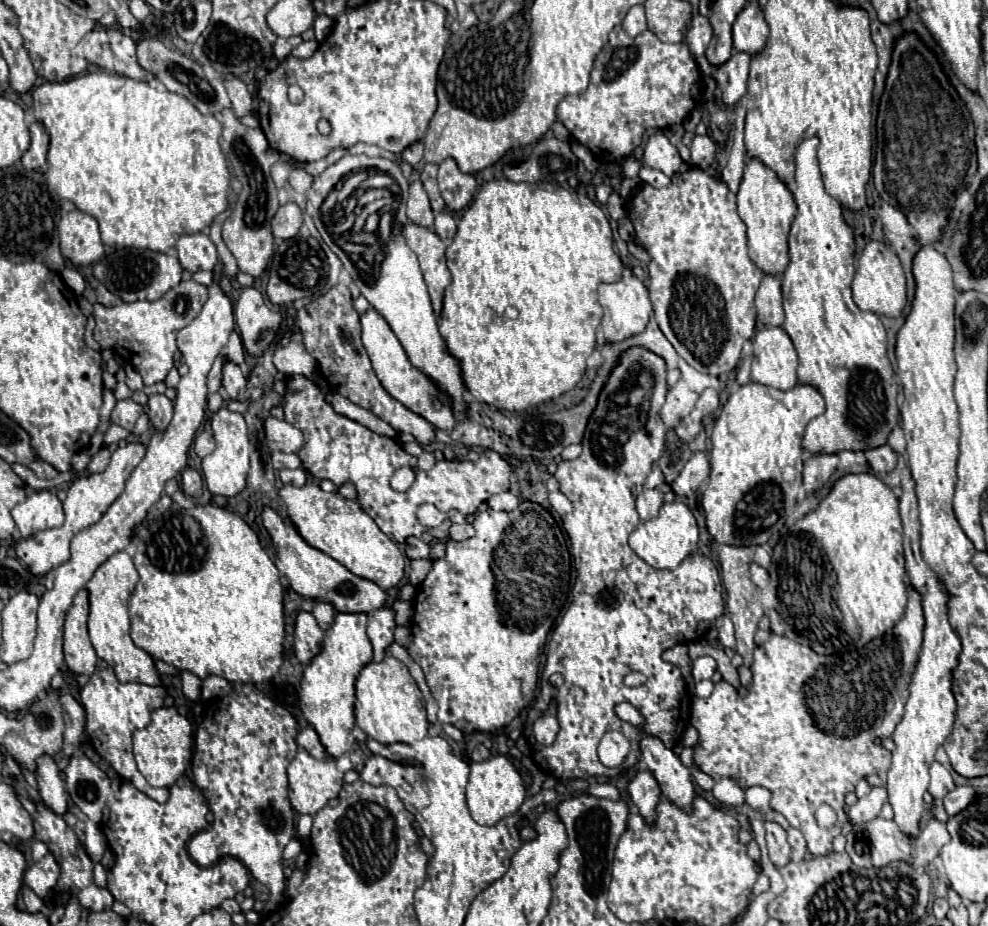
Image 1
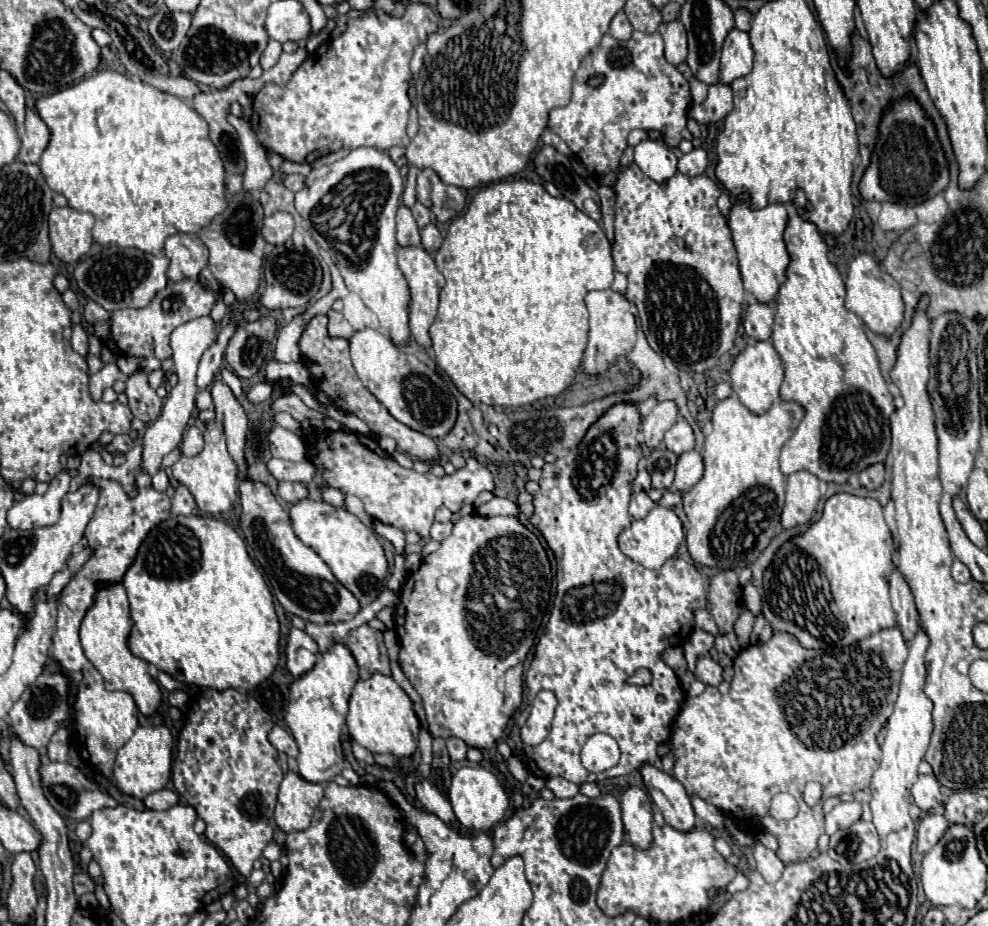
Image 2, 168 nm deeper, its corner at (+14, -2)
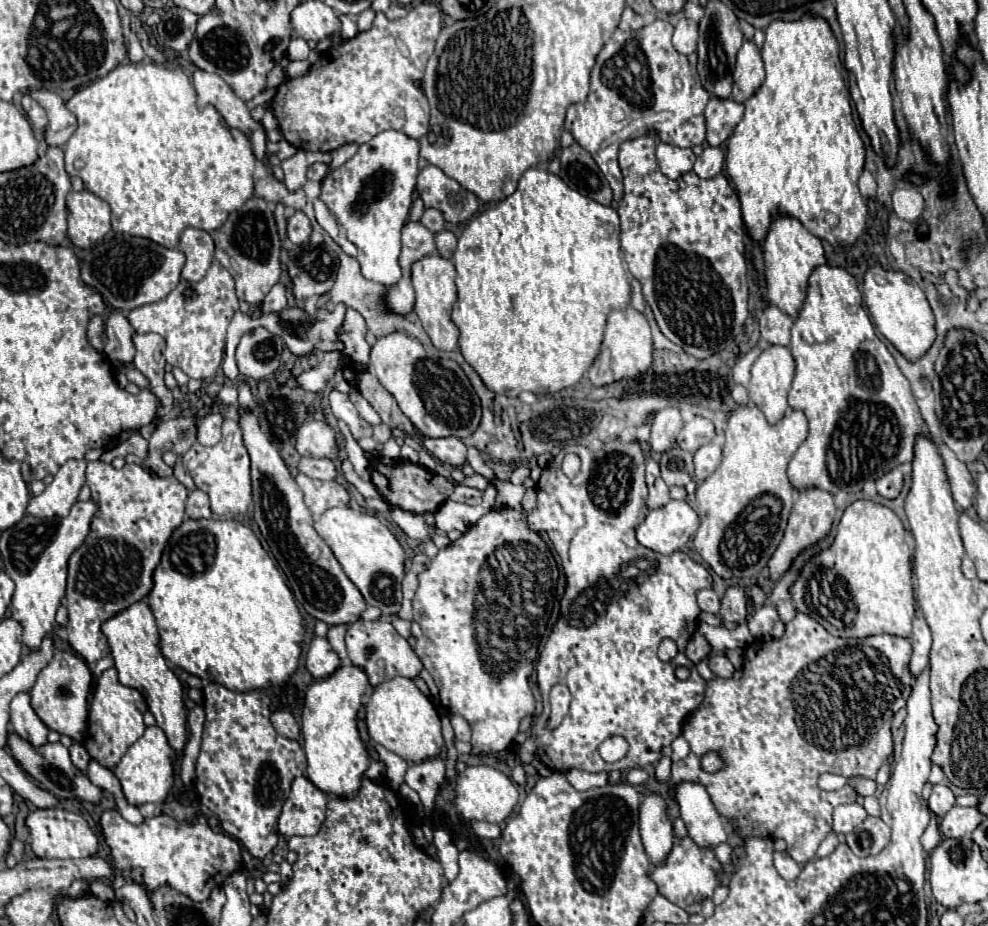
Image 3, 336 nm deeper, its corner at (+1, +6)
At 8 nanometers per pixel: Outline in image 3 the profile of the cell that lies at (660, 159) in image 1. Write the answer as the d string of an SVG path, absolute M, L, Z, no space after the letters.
M665 142L657 144L659 168L665 176L669 176L673 180L683 176L685 172L689 172L693 168L695 158L697 156L693 154L691 148L677 148L677 146L671 146L671 144L665 144Z

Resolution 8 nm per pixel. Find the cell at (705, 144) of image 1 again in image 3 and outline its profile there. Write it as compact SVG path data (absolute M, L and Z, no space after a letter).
M707 146L701 156L697 156L693 172L699 178L713 178L723 170L723 150Z

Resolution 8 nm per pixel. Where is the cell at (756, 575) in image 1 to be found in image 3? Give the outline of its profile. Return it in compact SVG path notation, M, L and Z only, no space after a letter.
M763 606L751 616L749 630L755 640L769 640L769 638L781 638L781 634L785 632L785 624L781 622L773 606Z

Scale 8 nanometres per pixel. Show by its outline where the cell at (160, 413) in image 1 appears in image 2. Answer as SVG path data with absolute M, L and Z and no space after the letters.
M134 372L126 380L126 396L128 396L128 406L130 406L132 414L134 414L134 418L142 420L144 424L150 424L150 422L154 422L160 416L162 400L148 386L146 374Z

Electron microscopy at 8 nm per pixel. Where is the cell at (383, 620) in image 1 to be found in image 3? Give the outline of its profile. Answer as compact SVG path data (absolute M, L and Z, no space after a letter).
M357 620L347 628L345 634L345 644L347 644L347 652L349 652L349 660L353 662L353 666L359 666L365 674L371 686L379 686L381 682L387 682L395 676L405 676L405 678L417 678L419 672L423 670L423 664L419 660L419 656L415 654L415 650L409 646L409 642L405 638L401 638L395 628L391 626L389 620L375 620L375 622L367 622L367 620Z

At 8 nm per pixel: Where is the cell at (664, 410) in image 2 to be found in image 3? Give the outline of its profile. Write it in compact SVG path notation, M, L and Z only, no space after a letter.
M665 408L657 412L651 424L651 438L649 438L651 450L657 454L663 454L665 450L673 448L675 438L681 432L681 426L683 426L683 420L681 420L679 410Z

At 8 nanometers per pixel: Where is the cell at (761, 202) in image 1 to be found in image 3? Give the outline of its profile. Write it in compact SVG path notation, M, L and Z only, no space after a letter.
M775 216L769 228L769 234L765 242L761 244L761 250L763 250L763 260L765 260L769 302L777 306L781 312L789 314L791 318L797 318L797 310L801 310L801 302L805 302L809 274L817 266L827 264L821 240L813 236L797 218Z

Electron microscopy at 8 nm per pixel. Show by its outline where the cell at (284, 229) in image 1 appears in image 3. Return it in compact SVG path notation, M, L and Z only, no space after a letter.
M293 212L287 218L287 236L293 244L303 244L311 236L311 222L303 212Z

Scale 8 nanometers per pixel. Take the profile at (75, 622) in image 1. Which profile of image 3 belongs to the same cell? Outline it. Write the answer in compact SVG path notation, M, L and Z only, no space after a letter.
M87 462L87 486L91 488L91 500L97 506L97 512L91 520L91 530L85 542L69 558L69 576L67 576L67 596L65 606L69 610L69 644L77 654L85 658L87 664L95 664L101 656L109 656L109 642L101 632L105 618L113 618L121 610L129 608L133 602L147 598L153 588L153 570L161 562L161 554L169 534L181 526L185 516L187 488L173 476L159 478L149 474L143 466L125 464L121 470L115 470L107 462Z

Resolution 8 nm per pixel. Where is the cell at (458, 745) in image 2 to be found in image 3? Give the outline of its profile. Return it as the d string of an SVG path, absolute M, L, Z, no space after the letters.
M451 716L451 726L455 730L455 738L457 740L463 740L463 742L469 742L471 740L471 728L469 724L465 722L465 718L461 716Z

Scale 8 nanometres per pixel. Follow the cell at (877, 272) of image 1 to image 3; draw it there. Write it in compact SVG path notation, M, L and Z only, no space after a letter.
M873 266L865 274L865 302L869 306L869 314L877 326L877 330L909 360L917 362L925 352L931 348L931 344L937 338L935 322L933 322L933 310L925 298L925 292L917 288L917 282L913 282L903 272L887 272L881 266Z

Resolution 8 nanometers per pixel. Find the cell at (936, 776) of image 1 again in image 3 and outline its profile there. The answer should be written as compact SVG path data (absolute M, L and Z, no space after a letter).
M935 784L935 786L933 786L933 792L931 792L929 800L927 800L929 810L931 810L937 818L941 818L941 816L945 816L945 814L949 812L949 808L951 808L953 804L955 804L953 792L951 792L947 786L943 786L943 784Z

